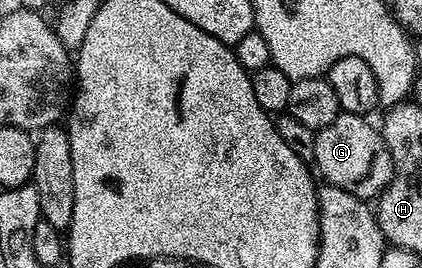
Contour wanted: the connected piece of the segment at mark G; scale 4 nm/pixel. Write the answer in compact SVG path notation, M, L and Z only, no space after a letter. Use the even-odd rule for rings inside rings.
M340 111L329 126L318 129L315 134L315 159L313 168L326 183L337 186L341 190L349 190L349 194L358 200L374 201L385 189L387 183L395 175L395 167L383 141L382 131L370 124L367 116L358 116L352 112Z

